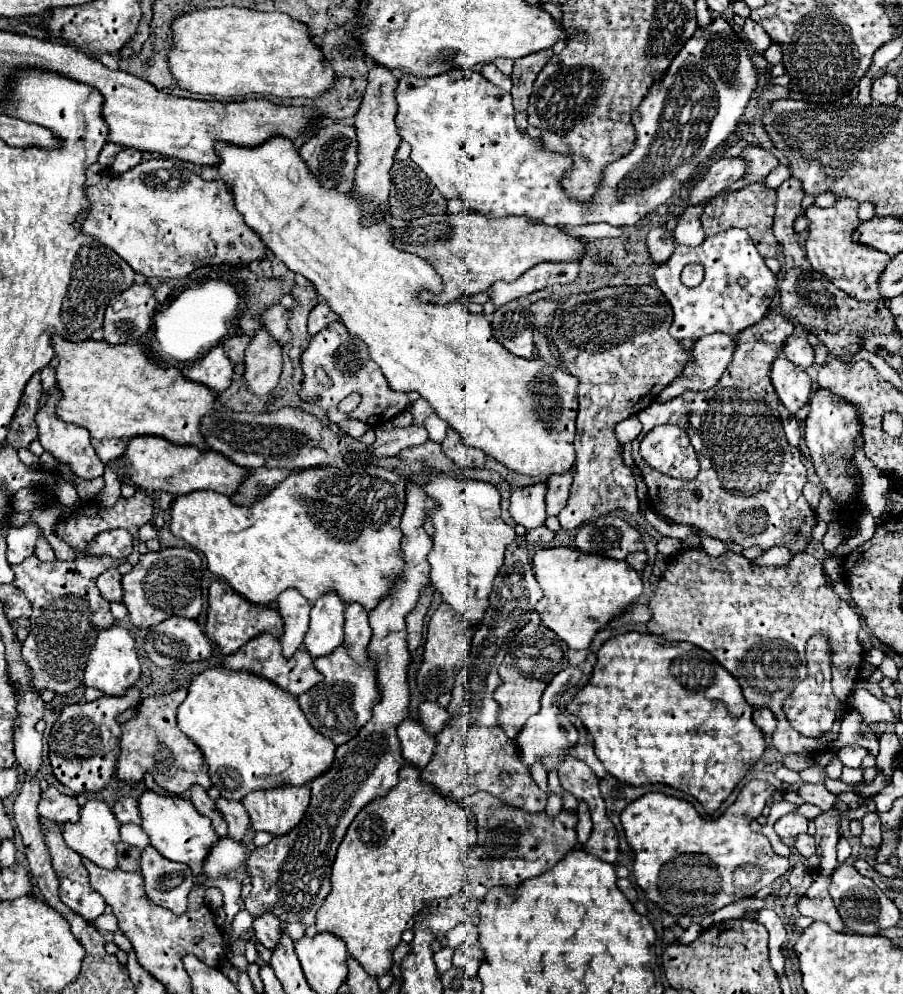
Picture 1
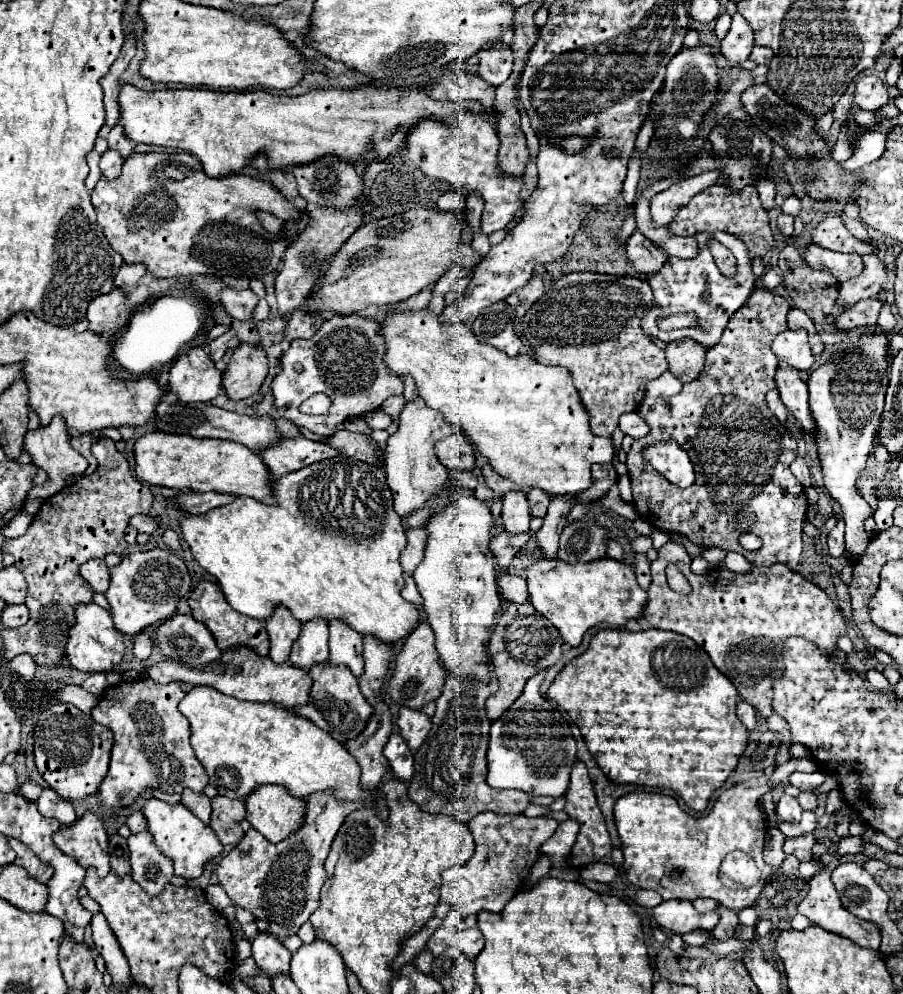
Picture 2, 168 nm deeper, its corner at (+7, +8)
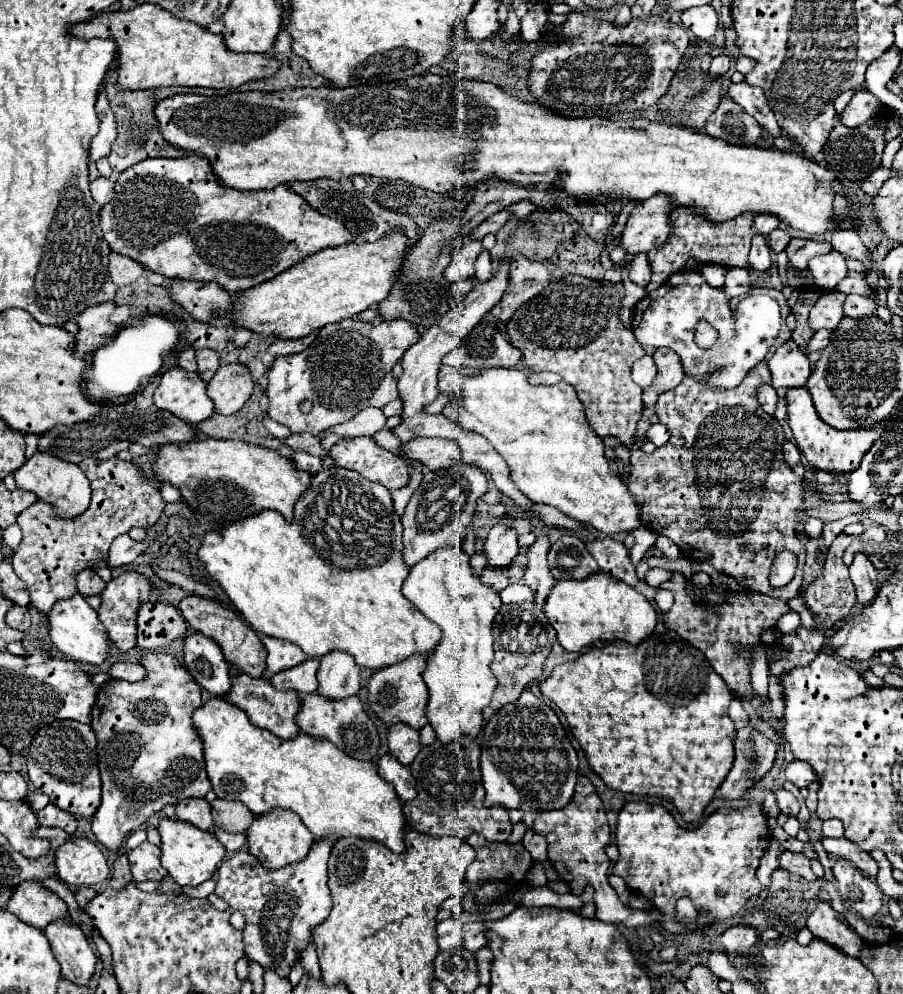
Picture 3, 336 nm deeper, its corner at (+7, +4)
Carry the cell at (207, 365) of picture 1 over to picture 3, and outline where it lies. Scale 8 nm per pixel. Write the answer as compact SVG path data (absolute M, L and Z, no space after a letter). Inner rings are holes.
M170 368L164 372L162 382L154 392L154 404L190 426L204 422L214 412L204 380L200 380L196 372L188 374L180 368Z

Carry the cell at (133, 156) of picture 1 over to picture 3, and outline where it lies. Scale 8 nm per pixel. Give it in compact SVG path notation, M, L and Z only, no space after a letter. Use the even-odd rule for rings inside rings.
M96 178L94 182L90 182L90 192L92 192L92 198L96 200L96 204L104 206L114 196L114 182L108 178Z

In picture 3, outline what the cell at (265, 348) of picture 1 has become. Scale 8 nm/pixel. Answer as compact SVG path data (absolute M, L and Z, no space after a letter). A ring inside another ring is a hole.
M224 364L212 376L206 386L206 394L212 398L218 414L230 416L238 412L250 398L254 382L250 372L242 364Z

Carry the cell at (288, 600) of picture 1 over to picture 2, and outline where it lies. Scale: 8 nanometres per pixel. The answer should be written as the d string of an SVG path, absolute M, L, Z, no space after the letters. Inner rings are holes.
M278 604L266 620L266 630L270 634L270 658L278 664L286 662L292 642L300 634L300 620L296 620L286 606Z

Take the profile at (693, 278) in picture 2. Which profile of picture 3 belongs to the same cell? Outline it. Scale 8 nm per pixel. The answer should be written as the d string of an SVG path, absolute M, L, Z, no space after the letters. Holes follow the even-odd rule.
M684 270L680 274L672 274L668 282L646 294L646 298L634 306L632 332L640 344L654 348L666 346L674 350L680 356L686 374L706 382L710 388L730 390L736 388L746 374L766 358L780 332L780 306L766 294L752 294L740 300L736 312L732 314L728 302L730 298L724 290L708 286L698 270ZM700 320L706 320L718 332L718 340L712 348L700 348L694 342L694 332Z

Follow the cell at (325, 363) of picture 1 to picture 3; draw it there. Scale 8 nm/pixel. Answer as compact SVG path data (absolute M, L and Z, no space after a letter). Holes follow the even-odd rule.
M348 318L342 320L340 324L328 324L318 334L316 342L308 346L304 352L296 356L280 356L274 360L272 368L266 374L268 378L268 386L264 390L264 394L268 396L266 414L272 420L288 426L292 432L310 432L316 436L334 424L348 422L368 406L384 408L388 402L398 398L398 388L392 368L416 340L418 340L418 330L414 324L406 320L382 320L380 324L368 324L368 322L360 322L358 318ZM304 400L312 402L312 410L308 414L300 410L300 404Z

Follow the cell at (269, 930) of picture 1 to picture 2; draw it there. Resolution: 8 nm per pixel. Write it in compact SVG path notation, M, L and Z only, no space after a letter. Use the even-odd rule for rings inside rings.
M258 932L258 936L252 940L252 958L270 978L280 972L288 974L290 956L290 950L268 932Z

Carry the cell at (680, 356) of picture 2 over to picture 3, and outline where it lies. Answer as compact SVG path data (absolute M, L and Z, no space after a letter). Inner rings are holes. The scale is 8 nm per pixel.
M658 348L652 354L652 358L656 362L658 374L656 374L652 386L642 390L644 406L654 406L662 392L668 392L668 390L676 388L684 380L684 368L680 368L680 358L672 350Z

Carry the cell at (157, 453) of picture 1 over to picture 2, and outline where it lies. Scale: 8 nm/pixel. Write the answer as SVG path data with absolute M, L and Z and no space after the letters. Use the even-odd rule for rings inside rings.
M150 432L136 440L134 458L136 476L150 485L194 492L214 490L224 494L250 496L264 504L274 504L270 494L270 474L262 458L258 454L252 454L250 448L240 446L236 442L192 438L186 434Z

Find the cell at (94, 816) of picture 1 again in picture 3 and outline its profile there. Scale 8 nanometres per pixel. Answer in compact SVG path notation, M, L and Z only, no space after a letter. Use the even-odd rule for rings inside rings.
M74 838L72 842L60 846L56 852L56 868L56 876L68 884L70 890L100 884L110 874L102 850L86 838Z

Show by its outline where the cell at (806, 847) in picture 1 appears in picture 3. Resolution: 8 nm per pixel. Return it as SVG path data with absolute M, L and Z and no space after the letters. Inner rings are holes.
M784 850L778 856L778 862L780 862L780 868L790 872L790 874L798 874L798 876L802 876L806 880L816 880L814 872L810 870L810 860L804 854L796 854L796 852Z

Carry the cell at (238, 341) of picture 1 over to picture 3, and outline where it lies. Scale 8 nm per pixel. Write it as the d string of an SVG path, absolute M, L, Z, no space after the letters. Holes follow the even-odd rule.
M204 348L204 350L196 350L196 362L198 362L198 376L208 382L216 370L220 368L220 354L216 350Z

